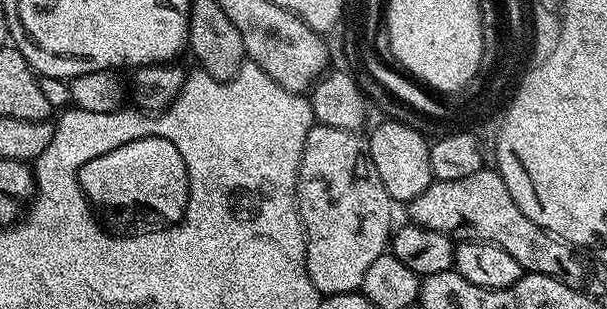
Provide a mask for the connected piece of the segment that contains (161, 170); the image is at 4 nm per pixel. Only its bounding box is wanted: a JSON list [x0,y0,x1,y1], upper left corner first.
[76,138,188,222]

